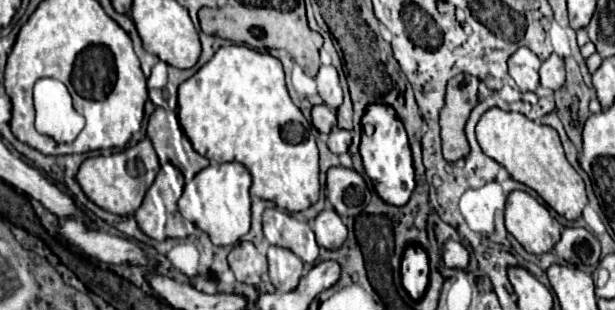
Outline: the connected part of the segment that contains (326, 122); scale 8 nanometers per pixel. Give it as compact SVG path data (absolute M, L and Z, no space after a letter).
M320 104L312 108L312 122L318 130L324 130L320 134L326 136L332 130L332 126L336 126L336 114L326 104Z

